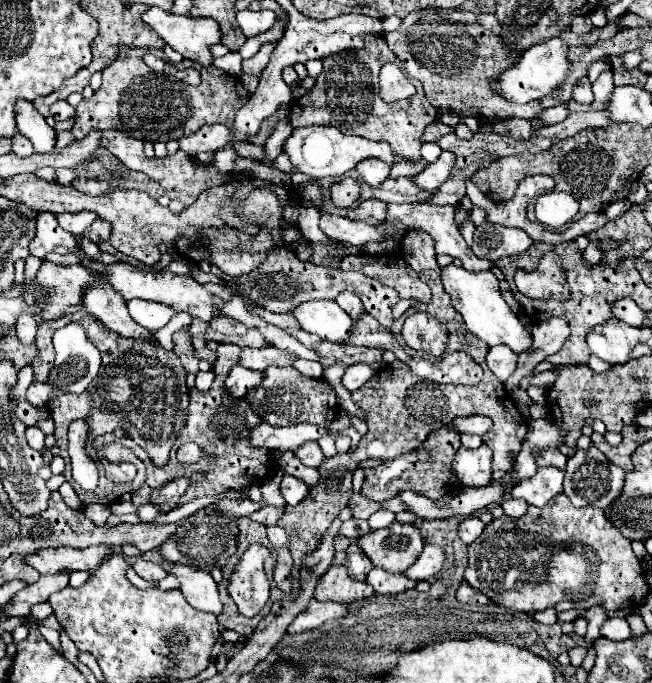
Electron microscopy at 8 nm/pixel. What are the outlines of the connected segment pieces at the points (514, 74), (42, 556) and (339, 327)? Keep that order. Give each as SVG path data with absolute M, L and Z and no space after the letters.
M550 38L542 44L536 44L518 58L518 64L512 64L496 80L490 80L490 88L514 104L540 100L546 94L554 92L554 88L558 88L558 84L562 84L562 80L566 78L566 72L570 70L566 54L568 54L568 46L560 38Z
M88 546L82 550L76 548L46 548L38 550L24 558L24 562L36 568L40 574L56 574L56 572L74 572L74 570L90 570L98 568L98 564L106 558L108 546Z
M334 300L304 302L294 310L300 326L334 344L344 344L352 334L352 318Z

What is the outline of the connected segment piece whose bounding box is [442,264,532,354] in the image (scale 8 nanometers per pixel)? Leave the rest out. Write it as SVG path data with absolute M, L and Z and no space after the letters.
M450 264L450 266L442 268L442 284L444 284L446 294L452 300L454 310L464 318L466 328L474 336L484 340L488 346L506 344L516 354L522 354L532 348L532 334L524 328L524 324L518 320L518 316L502 300L498 280L492 272L468 272L464 268Z

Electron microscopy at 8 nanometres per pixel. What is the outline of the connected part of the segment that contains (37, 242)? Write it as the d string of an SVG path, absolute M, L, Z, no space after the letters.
M40 212L38 214L36 236L30 242L30 254L36 256L36 258L44 258L56 246L68 246L72 252L80 250L76 246L76 236L72 236L66 230L62 230L52 212Z

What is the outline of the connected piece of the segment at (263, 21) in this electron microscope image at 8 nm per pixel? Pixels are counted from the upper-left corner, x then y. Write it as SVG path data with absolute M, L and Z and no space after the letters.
M242 10L242 12L238 12L236 18L238 18L238 24L240 24L242 32L250 38L250 36L266 32L277 16L276 12L272 12L272 10L258 10L258 12Z

